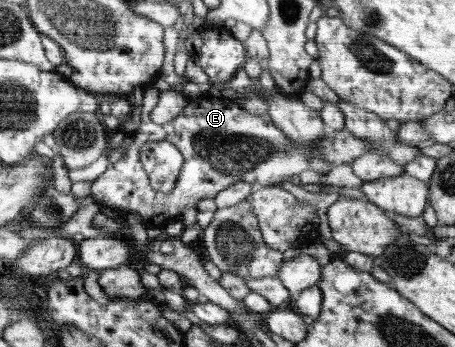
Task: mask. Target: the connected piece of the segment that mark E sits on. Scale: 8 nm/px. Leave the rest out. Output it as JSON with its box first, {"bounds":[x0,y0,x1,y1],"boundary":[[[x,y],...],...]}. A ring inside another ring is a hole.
{"bounds":[90,82,378,222],"boundary":[[[208,82],[207,90],[203,94],[193,94],[193,100],[186,105],[184,111],[166,123],[156,123],[151,120],[151,111],[157,106],[160,91],[153,87],[146,87],[143,103],[141,104],[141,123],[137,132],[135,132],[132,144],[124,152],[122,158],[117,162],[108,164],[104,173],[99,175],[91,183],[90,195],[104,208],[114,208],[123,215],[129,212],[138,213],[145,222],[162,221],[170,217],[179,216],[185,208],[193,206],[196,210],[196,204],[204,198],[214,198],[214,196],[225,190],[230,184],[245,181],[251,184],[254,189],[278,185],[285,180],[292,181],[295,176],[299,176],[303,170],[310,168],[310,158],[317,155],[328,162],[328,170],[323,174],[328,174],[334,166],[339,164],[350,164],[358,156],[365,153],[377,153],[378,150],[364,139],[353,136],[348,130],[337,130],[333,137],[327,137],[326,134],[318,142],[314,142],[310,148],[302,148],[291,142],[270,119],[268,113],[255,115],[247,112],[243,105],[236,103],[234,99],[228,99],[223,96],[223,83]],[[153,140],[166,140],[174,144],[184,156],[184,163],[181,167],[175,186],[168,192],[156,191],[151,185],[148,174],[140,162],[140,148],[146,142]]]}

